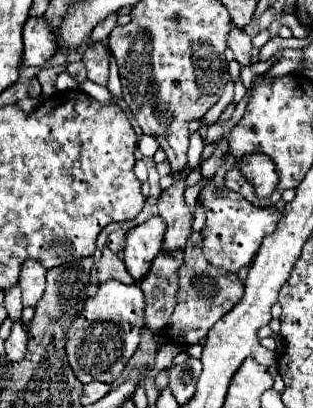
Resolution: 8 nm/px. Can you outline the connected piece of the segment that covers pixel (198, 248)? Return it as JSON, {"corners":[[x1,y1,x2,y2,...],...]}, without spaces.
{"corners":[[193,232,193,236,189,236,185,244,185,264,179,270,177,306,165,330,165,336,169,336,169,342,181,344,181,346,199,344,207,336,207,332,213,328,213,324,243,298,243,292,245,292,243,282,239,280,237,274,217,268,205,260,203,234]]}

